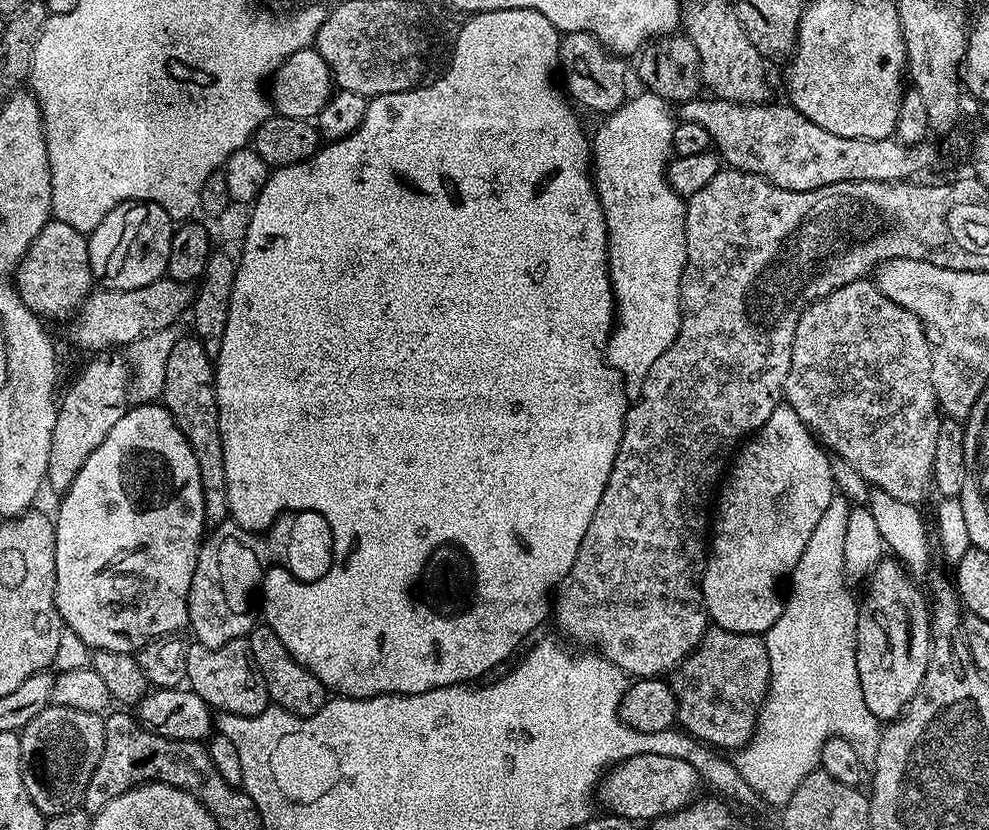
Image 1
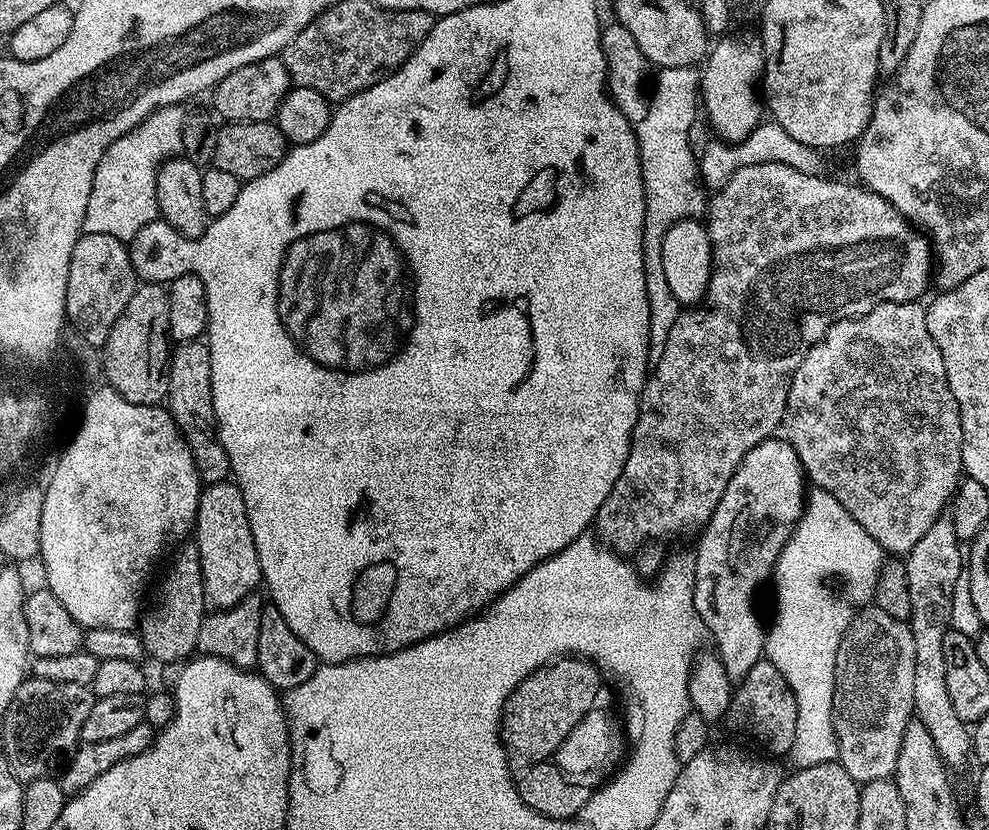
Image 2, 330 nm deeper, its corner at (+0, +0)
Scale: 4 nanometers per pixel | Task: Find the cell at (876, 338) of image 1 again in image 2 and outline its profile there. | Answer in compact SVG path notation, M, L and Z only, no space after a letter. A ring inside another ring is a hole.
M888 300L884 304L874 306L874 310L866 314L850 316L846 320L838 320L832 324L823 338L808 351L806 358L802 358L798 370L792 376L782 432L788 443L794 446L800 465L804 467L805 477L815 487L826 490L826 494L834 494L834 498L842 502L842 506L851 514L854 522L858 522L858 526L862 526L862 530L866 530L866 534L870 534L870 538L874 538L874 542L878 542L885 553L907 554L914 546L914 542L918 542L918 538L922 538L922 534L926 534L926 530L930 530L930 526L934 526L934 522L949 507L956 486L962 479L964 439L960 411L958 402L950 390L950 382L946 378L942 350L938 350L938 342L930 338L930 326L926 326L925 305L915 300L907 300L901 304Z

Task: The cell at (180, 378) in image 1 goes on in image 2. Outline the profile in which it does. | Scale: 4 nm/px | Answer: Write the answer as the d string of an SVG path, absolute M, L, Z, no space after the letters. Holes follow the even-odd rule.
M203 339L177 343L170 352L167 377L166 407L194 454L194 466L200 475L201 485L225 483L229 479L232 467L216 427L212 401L212 363L207 343Z

